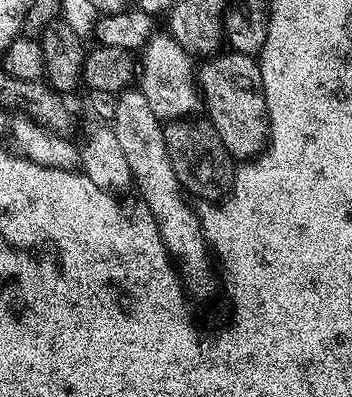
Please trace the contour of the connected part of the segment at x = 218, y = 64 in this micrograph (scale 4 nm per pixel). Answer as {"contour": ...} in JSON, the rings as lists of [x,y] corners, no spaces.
{"contour":[[[225,52],[211,62],[201,63],[196,77],[200,85],[200,93],[204,99],[205,109],[210,109],[208,121],[214,131],[220,136],[224,148],[228,148],[230,157],[235,160],[254,160],[267,149],[272,137],[272,115],[266,107],[266,97],[262,87],[262,77],[257,61],[248,54]]]}

